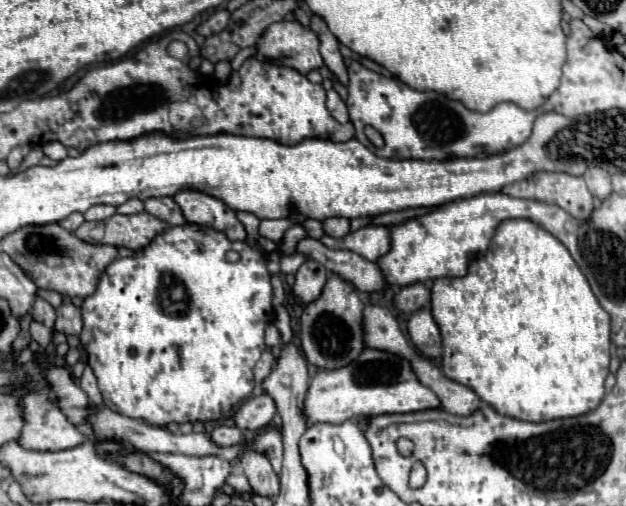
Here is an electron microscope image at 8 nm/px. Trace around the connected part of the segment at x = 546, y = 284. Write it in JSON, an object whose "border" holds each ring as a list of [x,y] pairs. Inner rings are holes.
{"border":[[[512,218],[500,222],[496,228],[492,242],[488,246],[486,254],[480,254],[470,260],[468,264],[468,274],[462,278],[440,278],[434,280],[432,290],[430,290],[430,306],[432,306],[432,316],[440,328],[442,334],[442,370],[448,378],[454,382],[460,382],[464,386],[470,386],[480,394],[484,402],[494,406],[500,414],[508,414],[510,418],[516,420],[526,420],[526,422],[546,422],[552,418],[570,418],[570,416],[580,416],[586,414],[588,410],[594,410],[600,400],[604,398],[604,380],[608,376],[608,364],[610,364],[610,316],[606,310],[598,304],[594,292],[590,290],[590,284],[578,264],[572,260],[568,248],[554,238],[550,232],[546,232],[542,226],[534,224],[532,220],[526,218]]]}

